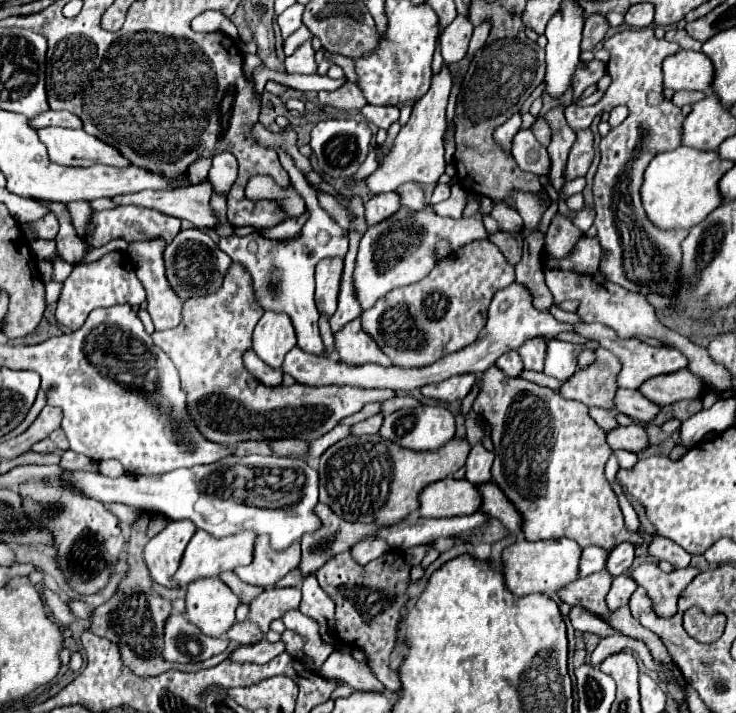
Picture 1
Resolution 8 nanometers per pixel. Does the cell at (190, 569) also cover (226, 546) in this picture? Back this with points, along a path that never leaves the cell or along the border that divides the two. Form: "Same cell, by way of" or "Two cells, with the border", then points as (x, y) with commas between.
Same cell, by way of (193, 561)

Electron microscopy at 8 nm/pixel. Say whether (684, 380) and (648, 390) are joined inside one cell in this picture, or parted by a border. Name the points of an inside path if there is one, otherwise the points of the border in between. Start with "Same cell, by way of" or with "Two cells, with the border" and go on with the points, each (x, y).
Same cell, by way of (666, 385)

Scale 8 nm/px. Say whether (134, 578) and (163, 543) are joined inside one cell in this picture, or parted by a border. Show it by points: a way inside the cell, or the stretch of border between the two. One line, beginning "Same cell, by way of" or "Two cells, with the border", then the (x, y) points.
Two cells, with the border (153, 581), (150, 578), (148, 567), (144, 564), (143, 549), (155, 535), (160, 533), (160, 530), (163, 530), (170, 524), (170, 520)

